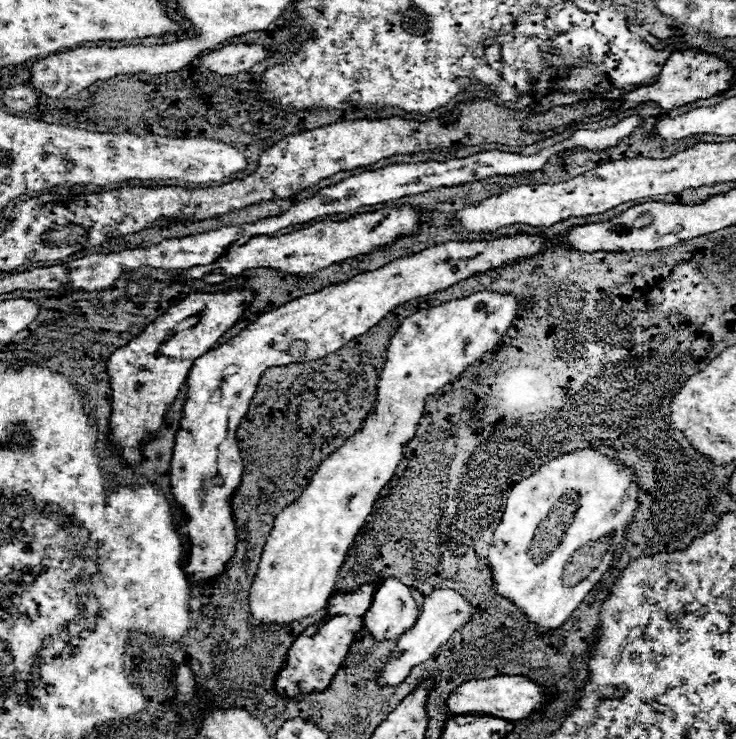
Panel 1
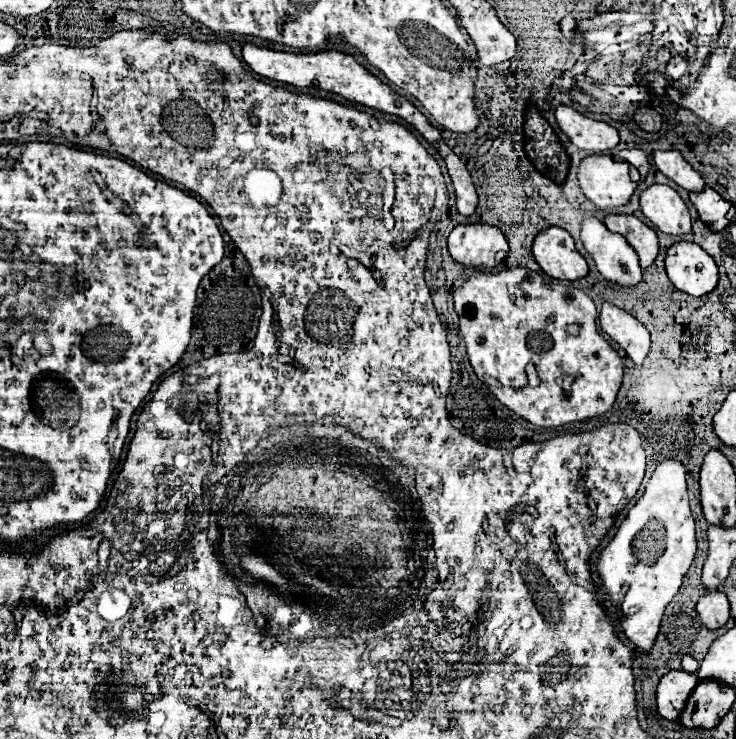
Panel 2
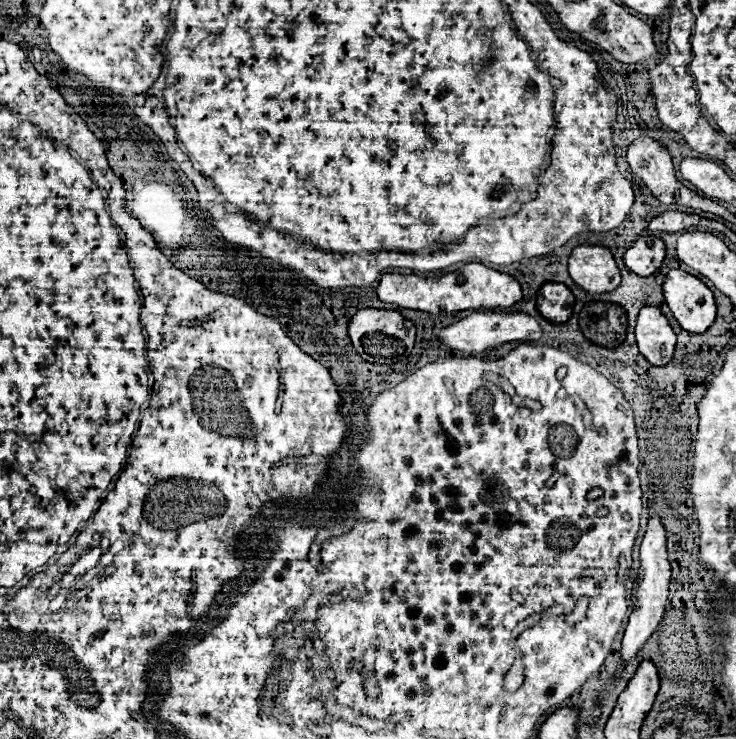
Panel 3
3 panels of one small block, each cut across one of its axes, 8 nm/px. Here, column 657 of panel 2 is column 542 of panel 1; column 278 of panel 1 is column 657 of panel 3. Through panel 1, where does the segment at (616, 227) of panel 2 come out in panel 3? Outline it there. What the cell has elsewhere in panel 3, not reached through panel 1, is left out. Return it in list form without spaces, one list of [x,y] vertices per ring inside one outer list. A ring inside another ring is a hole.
[[[644,306],[638,314],[636,342],[640,354],[654,366],[666,366],[676,348],[676,334],[660,308]]]

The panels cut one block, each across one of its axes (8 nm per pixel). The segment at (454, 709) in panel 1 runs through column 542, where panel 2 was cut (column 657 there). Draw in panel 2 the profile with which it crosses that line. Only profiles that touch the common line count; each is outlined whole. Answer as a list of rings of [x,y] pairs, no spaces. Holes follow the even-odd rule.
[[[670,670],[666,676],[660,678],[658,684],[658,714],[668,720],[678,720],[686,708],[688,694],[692,694],[696,686],[696,674],[688,674],[684,670]]]

